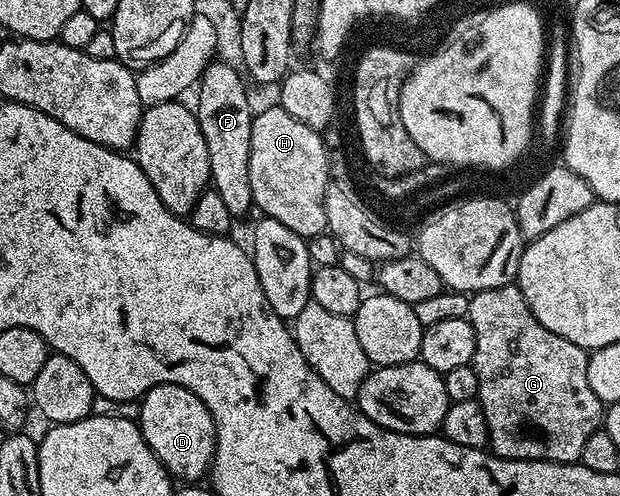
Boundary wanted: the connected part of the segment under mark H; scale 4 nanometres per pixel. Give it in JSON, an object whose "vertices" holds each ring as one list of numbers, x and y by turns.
{"vertices":[[279,106,255,114,250,131,250,191,252,204,282,227,313,239,327,230,324,196,330,184,328,149,323,136]]}

